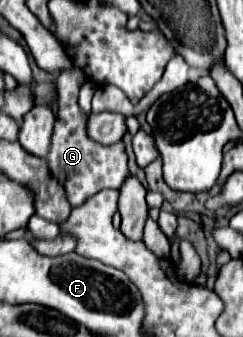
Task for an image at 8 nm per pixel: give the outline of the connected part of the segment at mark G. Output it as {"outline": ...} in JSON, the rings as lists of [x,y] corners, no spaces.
{"outline":[[[76,67],[74,71],[64,71],[58,75],[58,117],[54,123],[54,135],[52,135],[52,147],[46,157],[50,171],[54,177],[58,177],[60,183],[64,183],[66,197],[72,203],[72,207],[80,207],[88,197],[96,195],[102,189],[120,189],[128,179],[128,167],[126,167],[126,151],[122,141],[116,145],[100,145],[94,143],[86,135],[86,115],[82,115],[78,107],[78,89],[82,83],[84,73],[80,73]]]}

